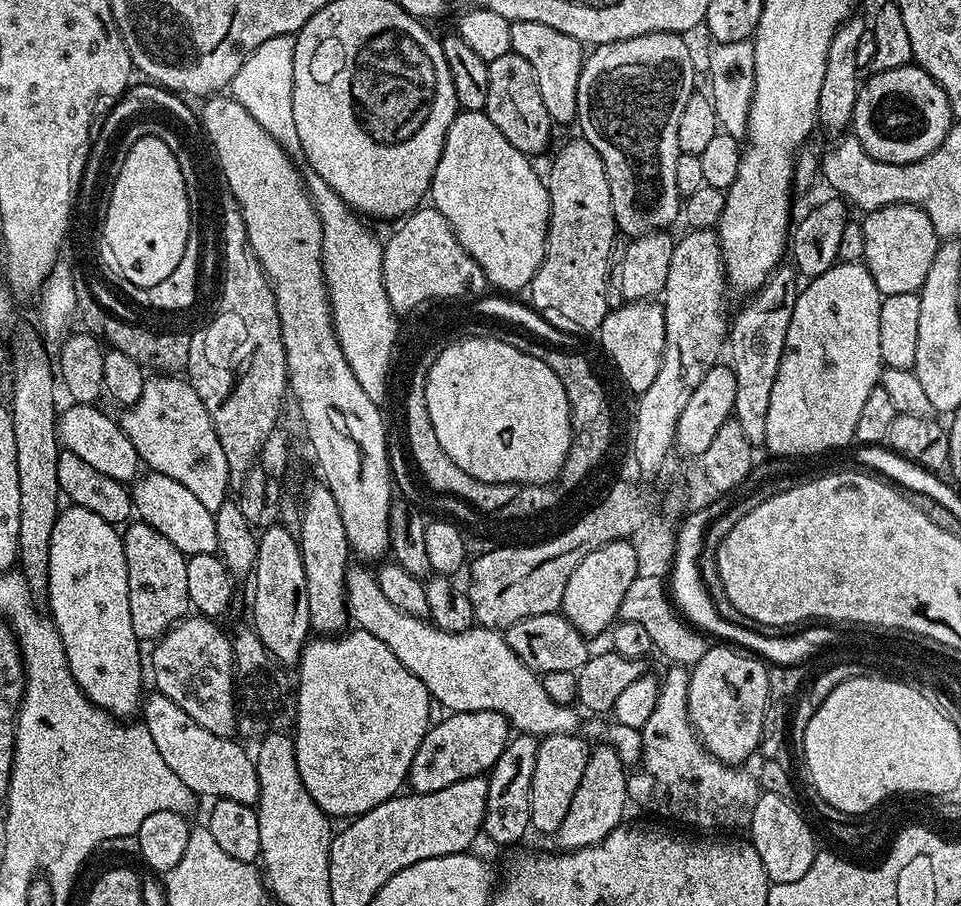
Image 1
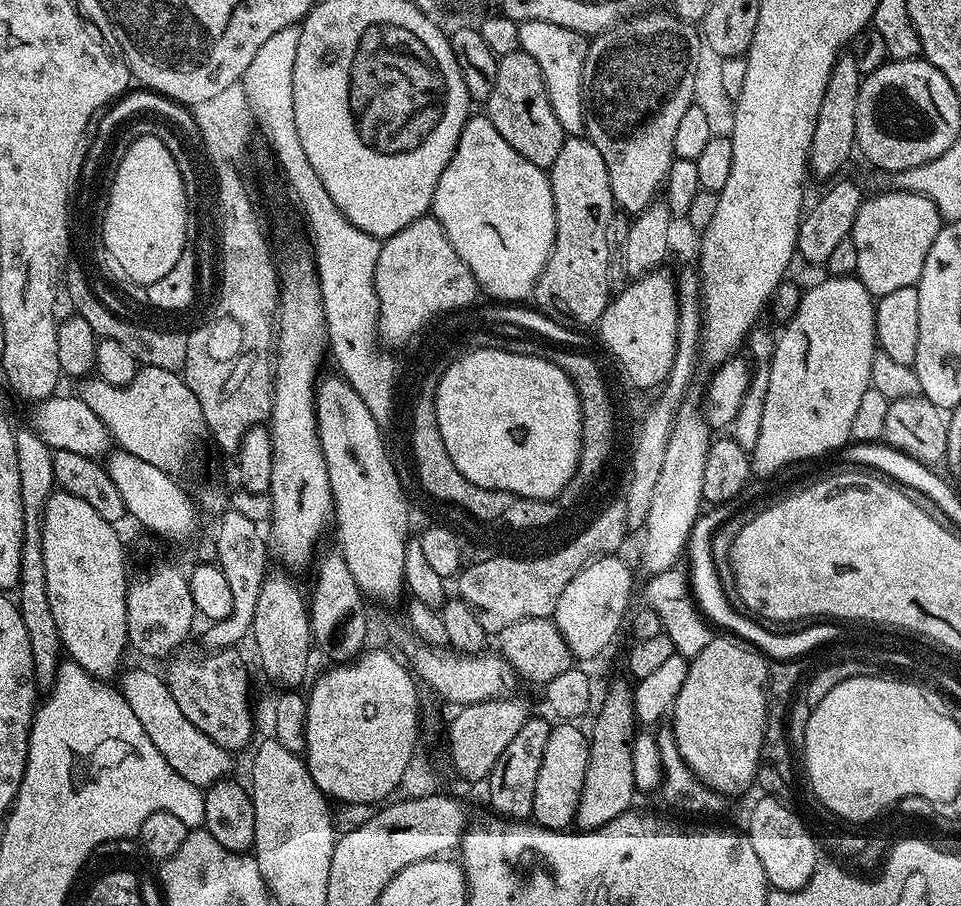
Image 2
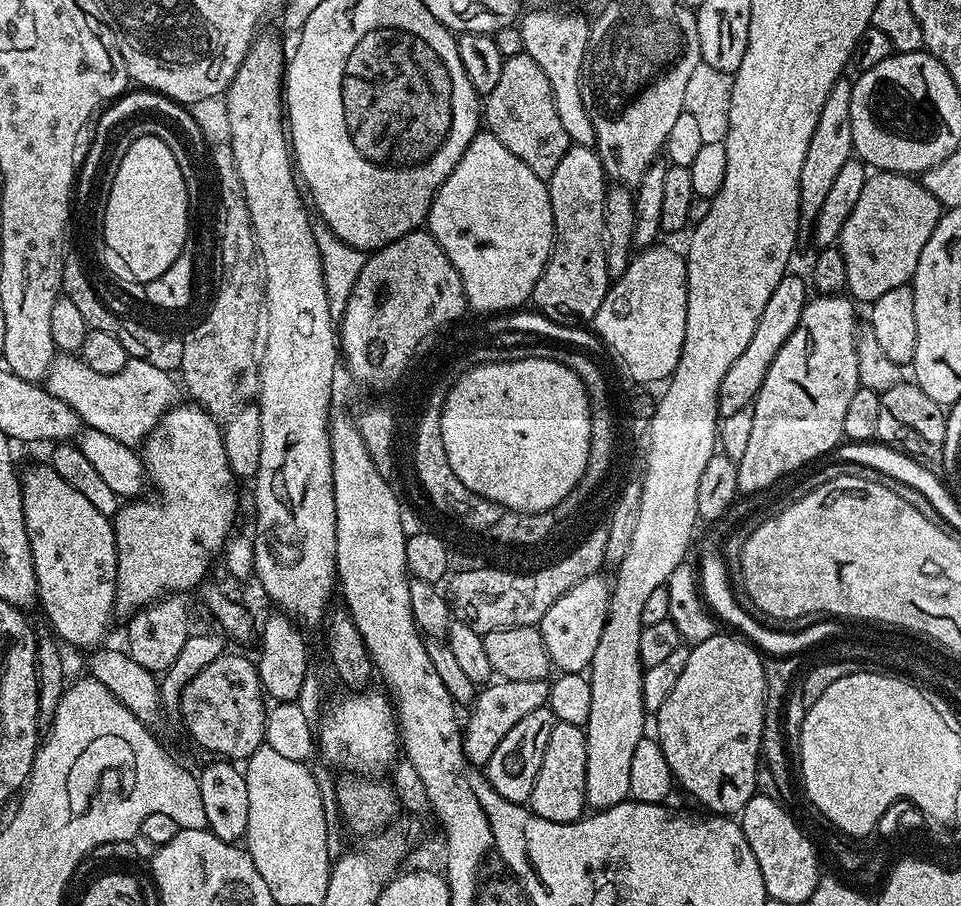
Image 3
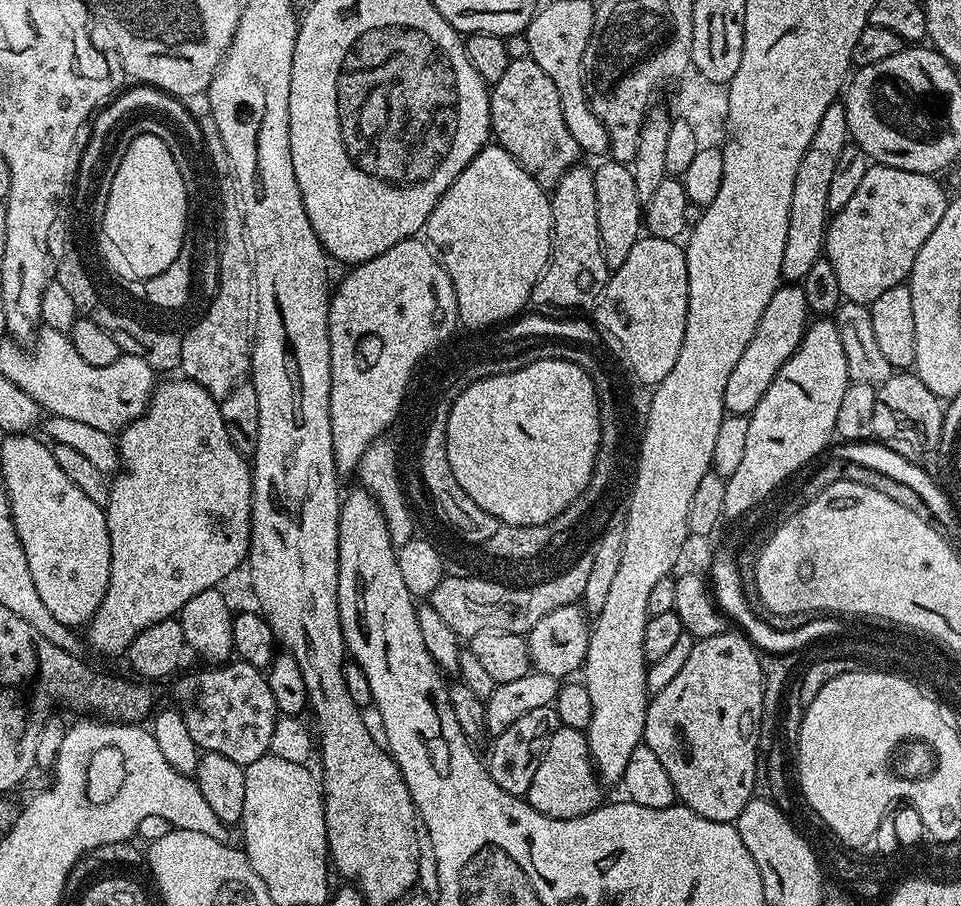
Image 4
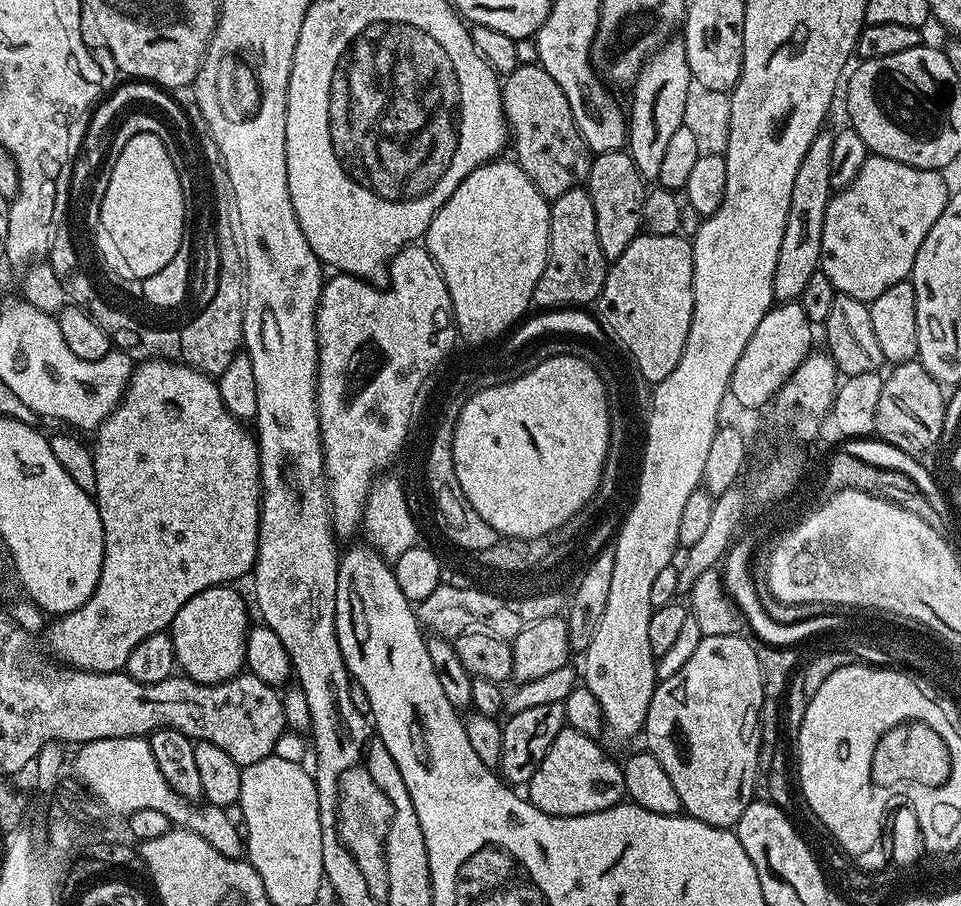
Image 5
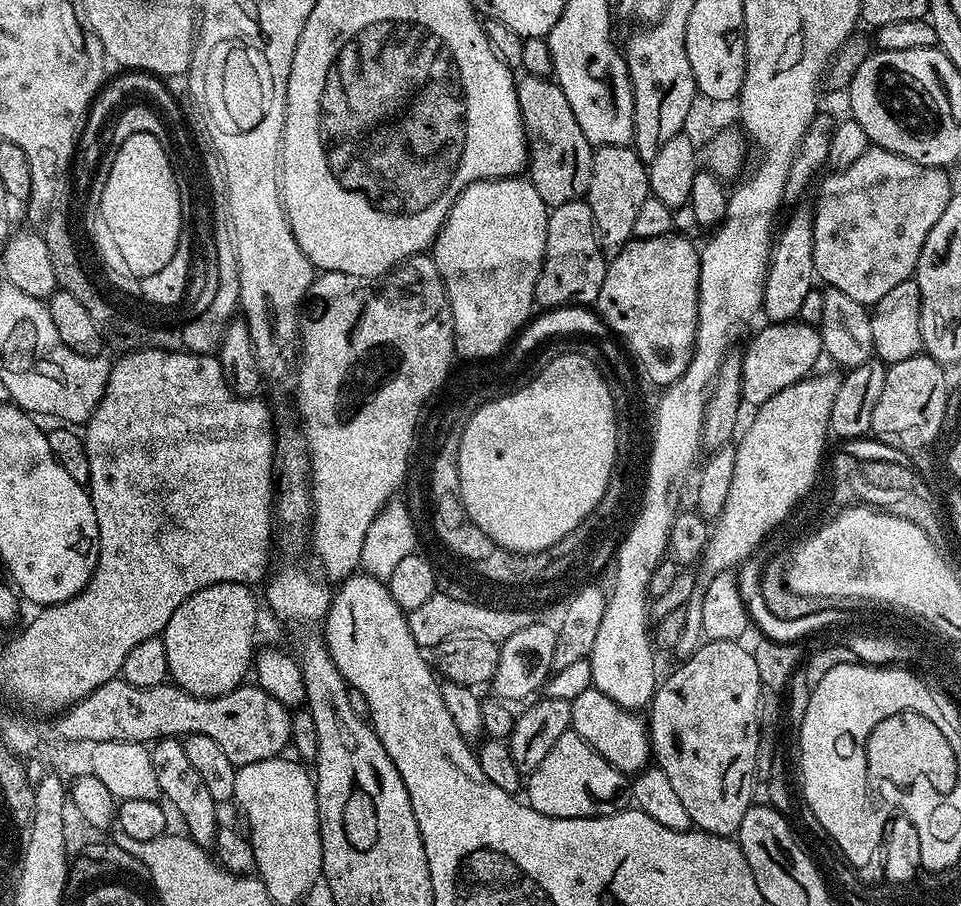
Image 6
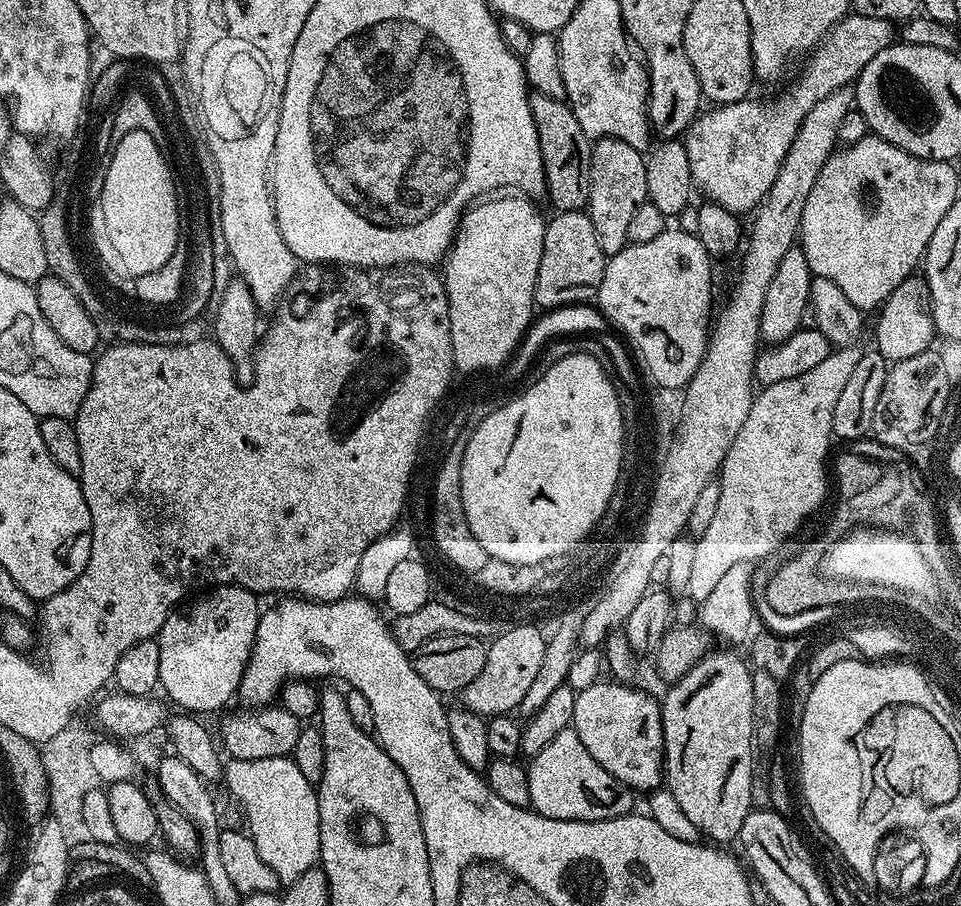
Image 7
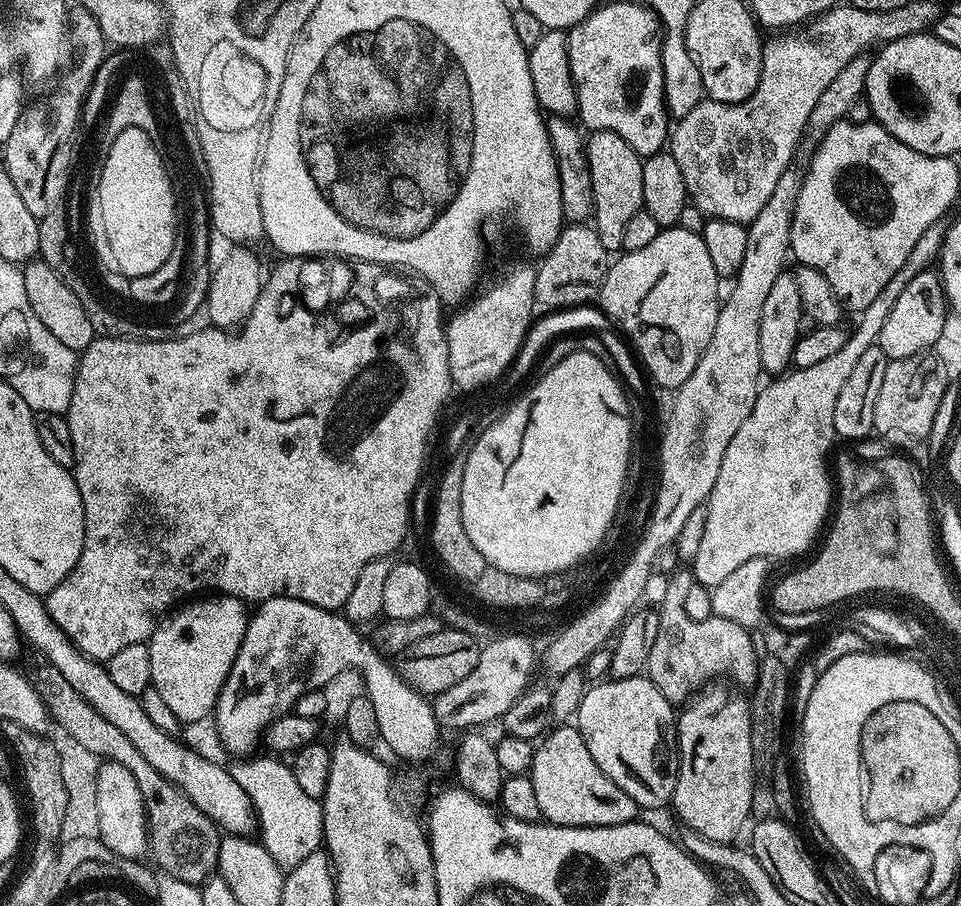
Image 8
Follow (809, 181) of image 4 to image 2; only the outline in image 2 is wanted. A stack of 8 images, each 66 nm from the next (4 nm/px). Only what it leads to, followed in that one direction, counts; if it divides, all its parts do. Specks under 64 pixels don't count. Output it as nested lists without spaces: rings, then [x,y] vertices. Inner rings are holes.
[[[845,50],[834,62],[834,70],[830,70],[830,82],[826,82],[826,90],[822,94],[822,106],[818,106],[818,122],[814,122],[814,138],[810,142],[808,151],[809,173],[818,179],[828,182],[837,175],[836,171],[847,162],[852,156],[852,148],[857,147],[856,143],[856,115],[858,114],[858,90],[862,74],[858,70],[858,65],[854,63],[851,51]]]

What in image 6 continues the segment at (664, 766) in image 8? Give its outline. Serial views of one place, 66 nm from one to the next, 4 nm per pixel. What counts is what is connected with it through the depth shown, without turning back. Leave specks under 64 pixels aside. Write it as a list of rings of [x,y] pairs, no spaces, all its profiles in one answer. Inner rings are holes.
[[[594,687],[582,690],[582,694],[578,694],[571,703],[571,731],[577,732],[598,754],[602,754],[606,762],[625,774],[636,774],[649,767],[653,759],[652,741],[647,723],[641,717],[639,720],[635,711],[620,707]]]

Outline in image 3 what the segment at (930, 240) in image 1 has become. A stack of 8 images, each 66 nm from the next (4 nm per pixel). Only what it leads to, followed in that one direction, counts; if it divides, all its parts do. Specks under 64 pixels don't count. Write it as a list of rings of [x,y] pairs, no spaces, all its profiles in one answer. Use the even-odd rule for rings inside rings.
[[[877,171],[869,175],[854,210],[850,210],[850,218],[846,218],[846,226],[842,226],[838,241],[845,259],[845,282],[851,299],[871,302],[894,290],[894,286],[909,283],[918,258],[922,258],[922,246],[926,246],[930,234],[934,234],[934,226],[941,215],[941,204],[919,179],[903,172]]]

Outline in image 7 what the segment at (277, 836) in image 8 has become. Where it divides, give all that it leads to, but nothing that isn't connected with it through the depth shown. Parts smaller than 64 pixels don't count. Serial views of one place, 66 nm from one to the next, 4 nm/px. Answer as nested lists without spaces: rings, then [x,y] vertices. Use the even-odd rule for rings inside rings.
[[[287,756],[258,758],[257,760],[229,759],[224,765],[223,783],[228,783],[232,796],[244,807],[244,816],[248,819],[247,831],[254,846],[258,846],[258,858],[274,870],[281,885],[293,884],[302,874],[317,867],[320,859],[320,807],[316,797],[317,789],[303,777],[298,766]]]

